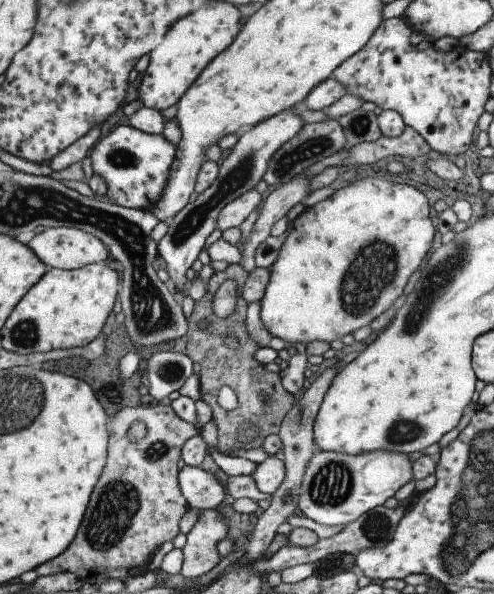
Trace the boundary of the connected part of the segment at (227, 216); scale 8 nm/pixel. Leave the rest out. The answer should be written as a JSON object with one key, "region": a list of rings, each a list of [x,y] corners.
{"region":[[[254,188],[249,189],[246,193],[227,202],[219,211],[216,225],[220,231],[229,227],[239,227],[239,225],[260,205],[262,197]]]}

